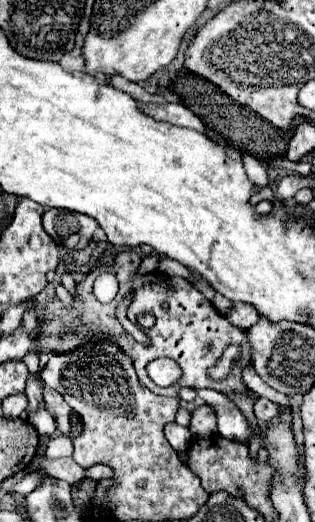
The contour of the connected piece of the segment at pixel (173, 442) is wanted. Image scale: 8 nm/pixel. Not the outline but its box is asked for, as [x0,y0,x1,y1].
[164,422,192,452]

